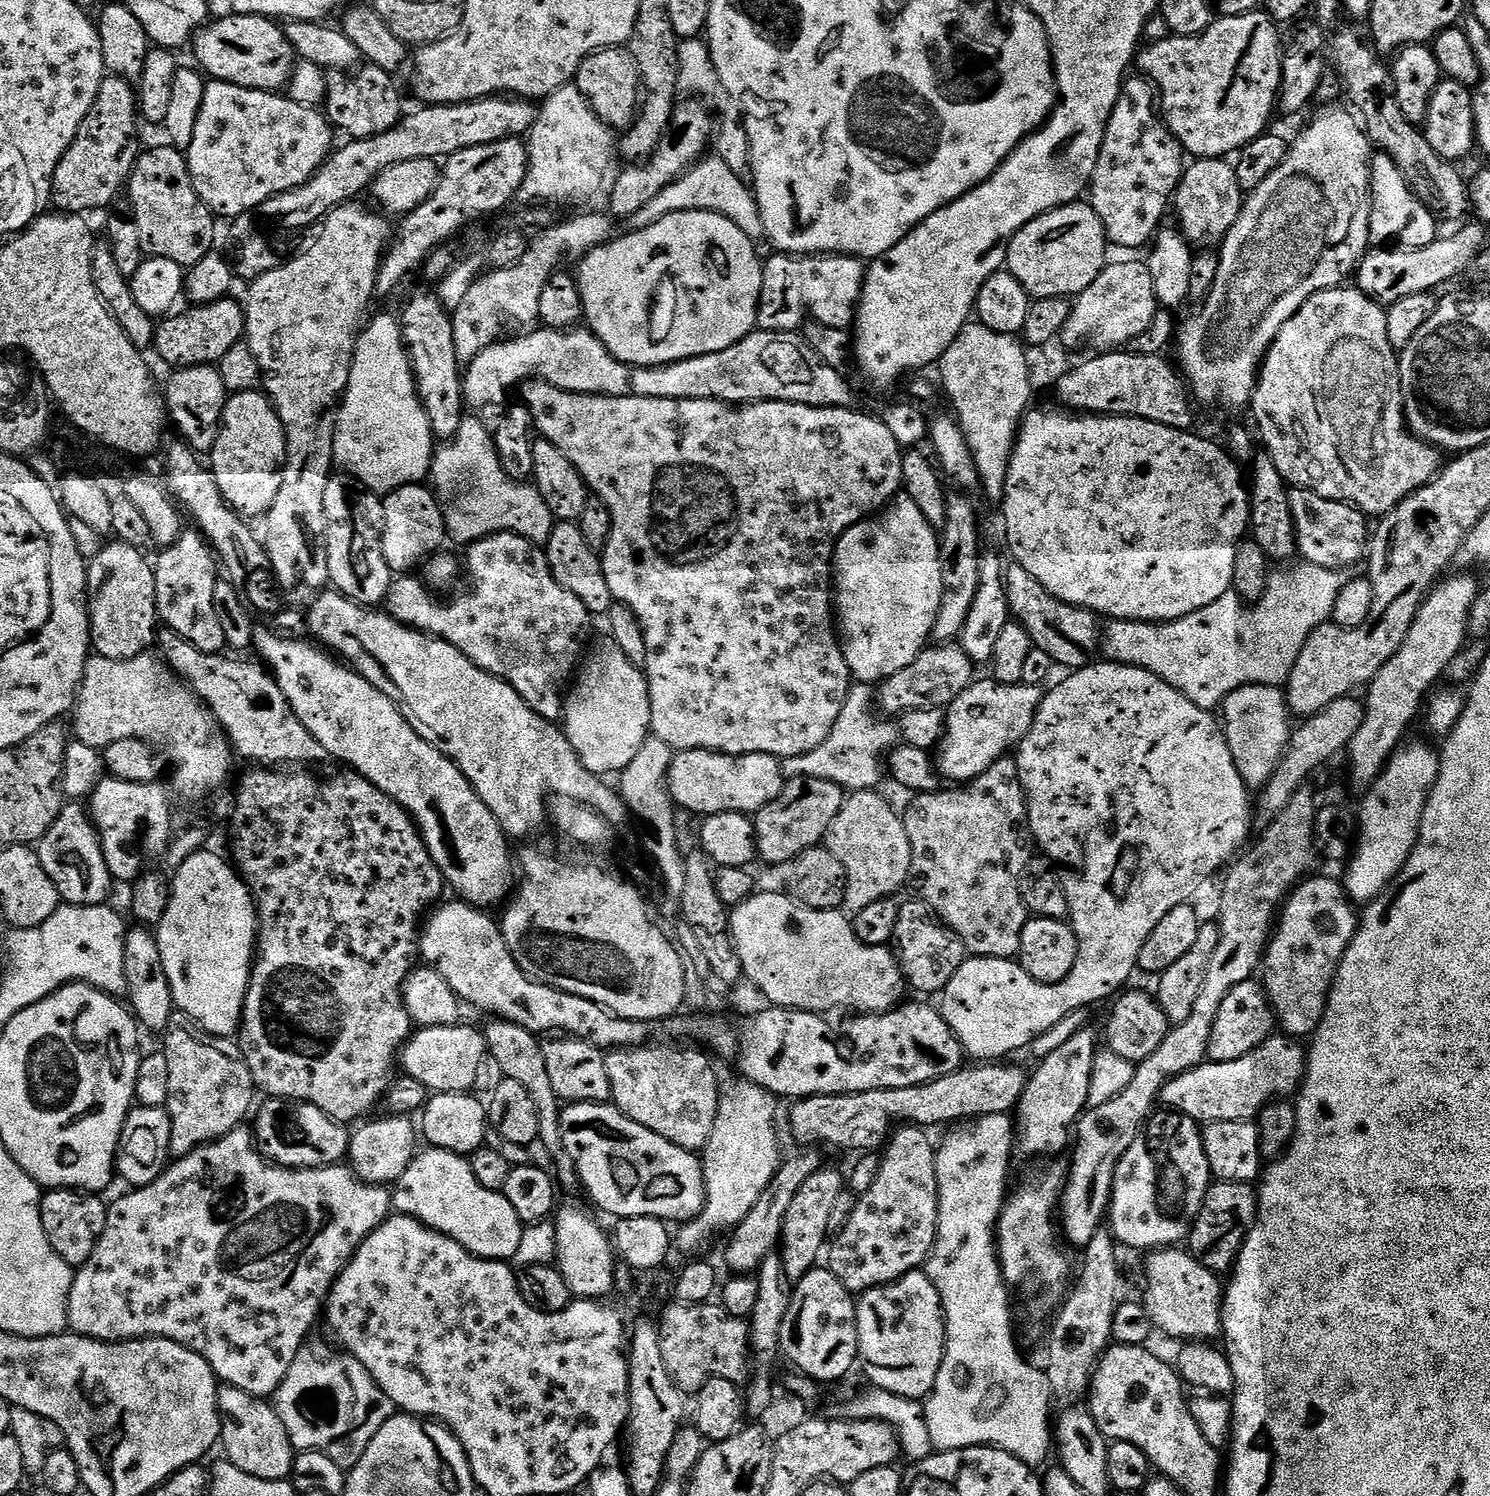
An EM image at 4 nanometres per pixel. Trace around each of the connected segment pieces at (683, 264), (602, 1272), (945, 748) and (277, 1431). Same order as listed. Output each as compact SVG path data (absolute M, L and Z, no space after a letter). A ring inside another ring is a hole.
M690 210L666 214L646 230L624 232L590 250L579 261L584 320L590 331L627 364L653 368L734 346L756 328L764 260L757 247L730 218Z
M576 1208L559 1209L554 1223L557 1230L557 1250L555 1263L566 1278L573 1297L585 1300L600 1300L614 1292L616 1288L616 1270L618 1256L613 1241L607 1231L600 1229L596 1220L591 1220L584 1212Z
M977 679L947 705L944 737L938 745L936 767L945 781L967 784L980 777L994 762L1003 759L1024 740L1043 700L1041 687Z
M227 1386L218 1392L220 1398L220 1440L227 1463L238 1466L238 1470L246 1470L254 1478L263 1480L288 1480L297 1467L297 1449L293 1448L288 1437L288 1425L276 1413L271 1403L261 1397L251 1396L246 1390L238 1390Z

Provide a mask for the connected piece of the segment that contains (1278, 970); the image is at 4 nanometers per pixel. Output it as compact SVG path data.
M1328 876L1305 879L1287 897L1262 960L1262 983L1275 1013L1275 1023L1283 1035L1308 1038L1320 1025L1332 980L1356 933L1358 912L1355 910L1343 883Z

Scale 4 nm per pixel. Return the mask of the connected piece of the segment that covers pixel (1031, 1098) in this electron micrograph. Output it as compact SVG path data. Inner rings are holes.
M1085 1026L1080 1029L1080 1031L1075 1032L1070 1039L1066 1042L1062 1042L1062 1046L1058 1046L1057 1048L1052 1048L1049 1051L1049 1056L1045 1058L1044 1061L1041 1062L1040 1065L1037 1066L1036 1069L1031 1069L1028 1085L1026 1086L1026 1090L1022 1094L1022 1098L1019 1102L1016 1103L1014 1109L1014 1144L1018 1149L1019 1155L1020 1152L1024 1156L1048 1156L1044 1158L1052 1158L1055 1152L1060 1152L1064 1147L1069 1147L1070 1144L1070 1129L1079 1121L1080 1119L1080 1111L1085 1111L1088 1108L1088 1095L1090 1094L1090 1078L1092 1077L1092 1067L1094 1066L1094 1062L1096 1061L1096 1054L1098 1051L1098 1045L1096 1045L1096 1036L1090 1030L1091 1027Z

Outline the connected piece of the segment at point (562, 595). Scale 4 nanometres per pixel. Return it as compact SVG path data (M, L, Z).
M497 532L494 536L487 536L484 540L467 545L466 552L466 576L472 579L468 592L454 597L447 604L423 579L415 580L414 575L404 574L391 585L387 594L388 615L400 624L407 624L409 628L417 628L420 632L450 642L450 646L466 654L466 658L473 660L482 671L497 676L518 690L522 699L543 720L559 721L564 710L566 689L585 651L584 631L590 619L588 607L554 578L545 553L537 545L526 538L515 536L513 532Z

